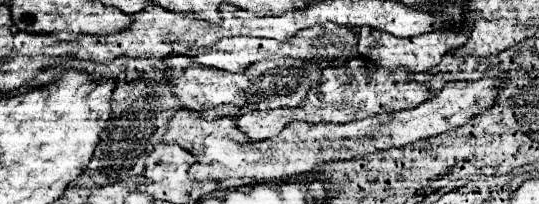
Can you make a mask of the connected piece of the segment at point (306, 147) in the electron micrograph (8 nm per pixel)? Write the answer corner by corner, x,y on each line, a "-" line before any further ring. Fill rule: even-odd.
502,74
502,78
490,78
484,76
476,82
448,82
436,96
426,100
426,104
420,104
418,108
412,110
402,110
402,112
390,112
382,116
370,116
364,120
356,120
350,124
306,124
306,122
294,122
288,124
278,136
260,140
260,142
250,142
246,134
236,126
234,118
216,118
216,120
202,120
198,112
186,112
178,110
170,120
168,120
168,130
164,134
166,144
178,144
190,154
196,156
196,164
190,168
190,178
194,180
228,180
228,178
250,178
250,182
278,182
278,180
288,180
298,174
312,172
318,164
324,162
334,162
334,160
352,160
352,158
366,158
368,154
388,150
388,148
402,148
408,144
414,144
424,138
432,138
438,134
444,134
448,130
454,130
458,126
468,124
474,116
482,114
484,110
492,108
496,104
498,92
504,88
504,80
508,76

